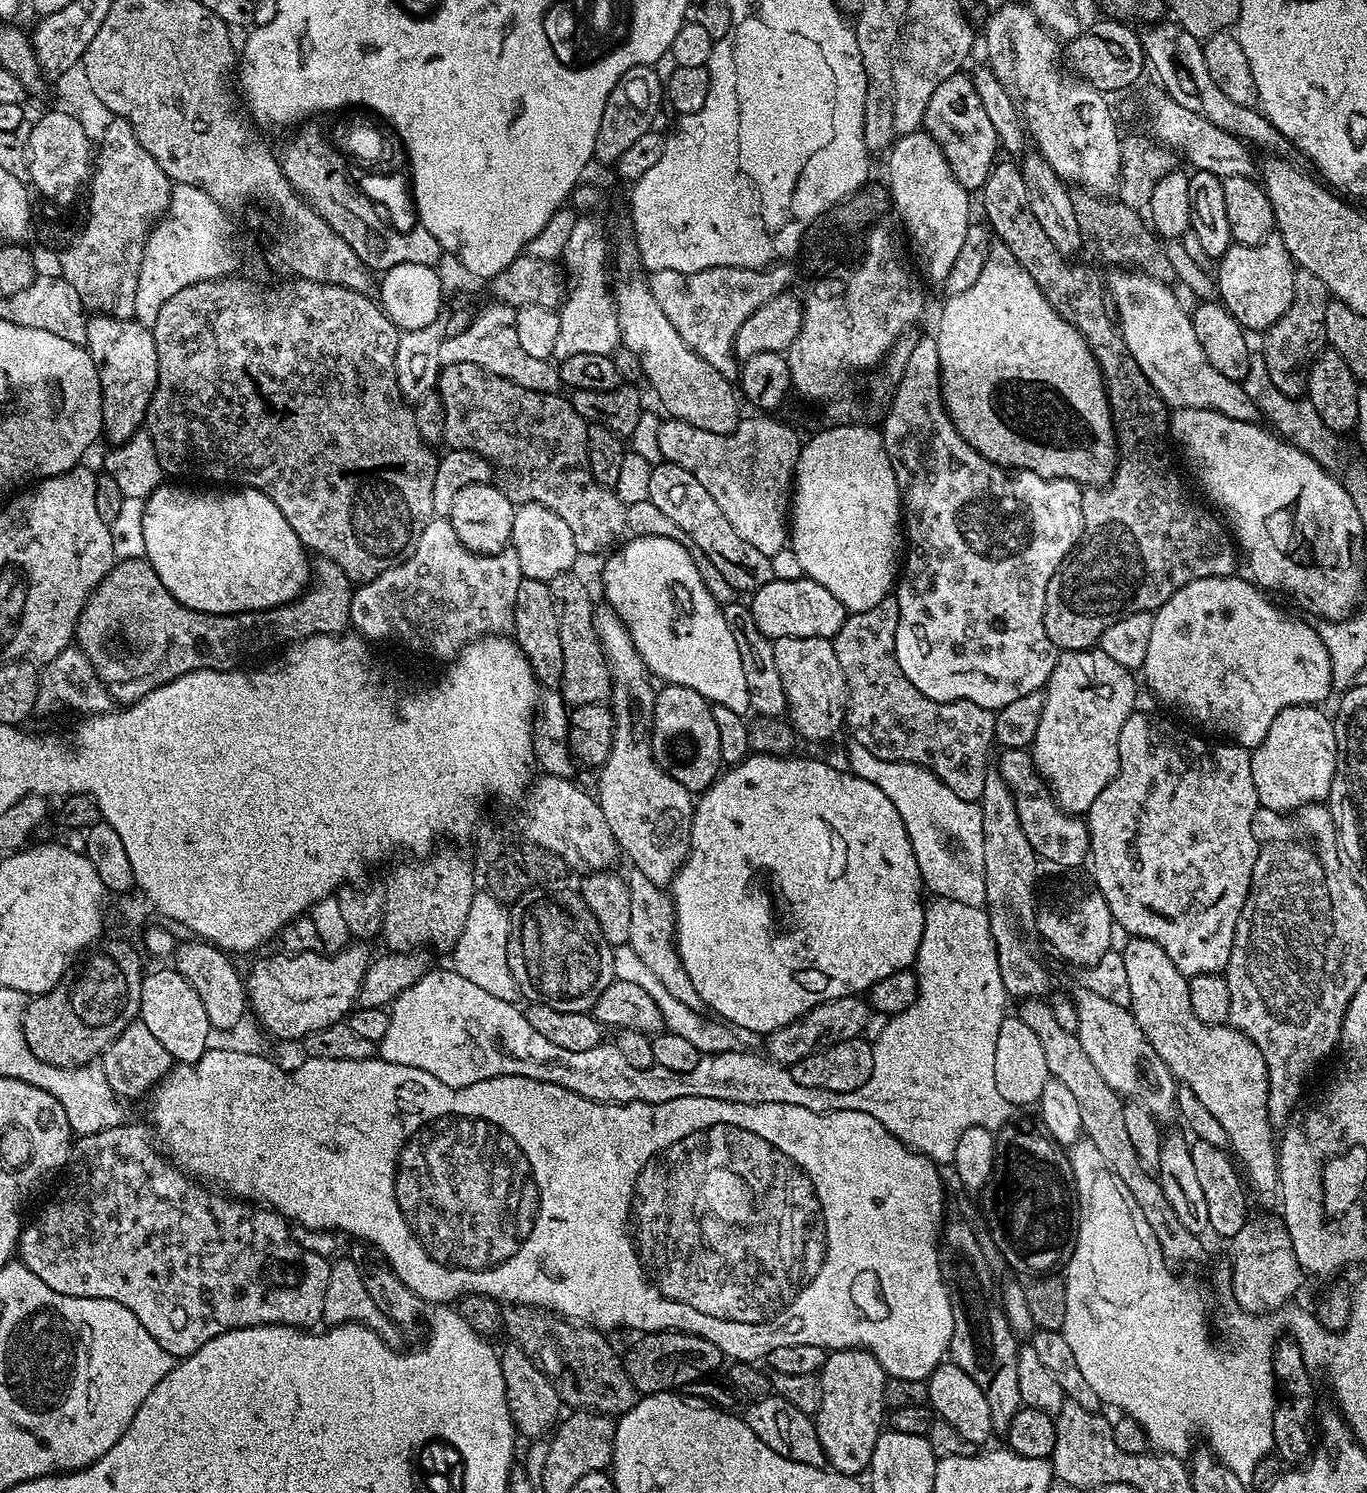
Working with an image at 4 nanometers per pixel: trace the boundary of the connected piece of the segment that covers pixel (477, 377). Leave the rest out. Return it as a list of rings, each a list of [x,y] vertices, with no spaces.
[[[446,364],[439,369],[440,372],[440,404],[444,407],[444,440],[448,443],[449,449],[458,452],[473,452],[475,456],[480,456],[483,460],[488,461],[494,469],[494,483],[497,488],[506,494],[506,498],[512,501],[513,505],[521,504],[541,504],[546,506],[546,510],[554,510],[566,526],[570,526],[570,534],[574,536],[574,546],[577,553],[600,552],[603,548],[611,549],[617,543],[616,539],[623,533],[626,528],[626,505],[619,499],[616,492],[610,488],[603,488],[590,474],[588,465],[588,424],[572,410],[571,399],[554,392],[539,392],[538,390],[526,390],[526,386],[518,386],[498,374],[490,374],[485,368],[479,368],[473,364]]]

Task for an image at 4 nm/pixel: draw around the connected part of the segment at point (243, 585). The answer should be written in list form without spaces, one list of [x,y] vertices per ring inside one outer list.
[[[172,482],[161,483],[160,487],[151,492],[144,501],[142,514],[142,535],[145,539],[145,557],[158,574],[162,586],[170,590],[172,597],[186,608],[193,608],[199,612],[210,614],[230,614],[231,612],[265,612],[268,608],[277,608],[288,604],[292,600],[300,599],[300,593],[305,591],[310,584],[310,560],[305,544],[301,542],[298,534],[286,520],[286,514],[278,510],[271,498],[262,494],[257,488],[241,487],[236,492],[215,492],[215,487],[208,486],[205,492],[196,488],[175,488]]]

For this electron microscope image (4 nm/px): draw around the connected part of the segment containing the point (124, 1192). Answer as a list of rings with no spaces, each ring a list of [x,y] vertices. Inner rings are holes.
[[[125,1122],[89,1136],[77,1135],[73,1139],[72,1147],[68,1150],[68,1162],[62,1169],[64,1181],[61,1182],[60,1189],[45,1202],[44,1209],[29,1224],[27,1221],[20,1229],[19,1263],[34,1270],[34,1274],[38,1274],[38,1278],[42,1278],[42,1282],[46,1282],[46,1286],[50,1286],[50,1290],[58,1294],[106,1298],[126,1306],[126,1310],[130,1310],[134,1318],[138,1318],[138,1322],[142,1322],[142,1326],[150,1330],[150,1338],[154,1338],[154,1342],[158,1342],[158,1346],[162,1346],[162,1350],[166,1350],[173,1358],[194,1354],[202,1346],[206,1346],[206,1342],[239,1328],[257,1328],[263,1324],[285,1324],[286,1327],[297,1330],[315,1329],[324,1318],[326,1282],[330,1278],[329,1261],[323,1256],[307,1252],[297,1242],[289,1221],[285,1220],[279,1212],[274,1212],[267,1206],[253,1206],[239,1198],[221,1194],[181,1172],[158,1147],[153,1133],[147,1127],[145,1128],[140,1124]]]

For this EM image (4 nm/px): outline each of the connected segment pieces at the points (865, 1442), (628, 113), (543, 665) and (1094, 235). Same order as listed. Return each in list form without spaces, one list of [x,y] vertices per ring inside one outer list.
[[[838,1348],[828,1352],[824,1367],[818,1375],[821,1384],[821,1404],[815,1412],[814,1423],[818,1442],[822,1442],[827,1467],[844,1476],[859,1477],[860,1472],[867,1473],[871,1469],[874,1446],[886,1424],[886,1405],[883,1396],[885,1370],[872,1352],[865,1352],[862,1348]]]
[[[652,66],[647,68],[631,68],[618,78],[614,90],[610,90],[610,98],[606,98],[606,106],[602,110],[602,126],[598,126],[598,138],[594,142],[593,157],[597,161],[615,162],[626,153],[642,134],[653,131],[652,119],[662,106],[662,83]]]
[[[521,579],[512,607],[511,631],[516,645],[530,662],[532,675],[539,687],[559,689],[564,682],[564,651],[560,636],[558,605],[552,601],[552,589],[542,580]]]
[[[1076,190],[1071,195],[1074,218],[1078,218],[1080,238],[1085,249],[1089,248],[1098,259],[1114,264],[1110,266],[1139,270],[1154,280],[1163,282],[1176,280],[1174,268],[1170,266],[1170,261],[1164,253],[1164,246],[1150,227],[1149,221],[1137,209],[1119,202],[1111,204],[1108,201],[1111,199],[1101,198],[1094,192]]]

